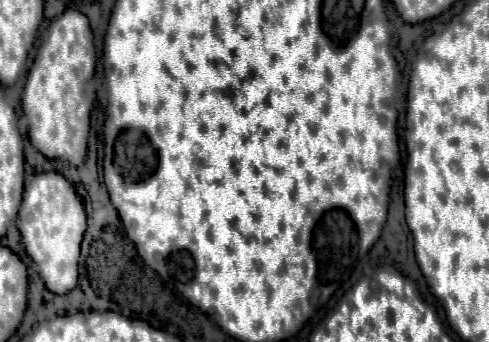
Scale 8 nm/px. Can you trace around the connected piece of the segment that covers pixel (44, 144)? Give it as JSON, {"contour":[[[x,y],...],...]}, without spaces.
{"contour":[[[70,10],[56,18],[44,36],[46,38],[38,48],[22,90],[22,112],[28,120],[28,140],[48,160],[62,160],[80,166],[86,156],[90,108],[94,102],[92,76],[96,52],[92,30],[84,14]]]}

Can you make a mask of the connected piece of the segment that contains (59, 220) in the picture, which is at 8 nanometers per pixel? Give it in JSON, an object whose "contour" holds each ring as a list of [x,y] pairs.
{"contour":[[[44,172],[32,176],[26,184],[24,200],[18,212],[18,230],[22,236],[22,246],[30,260],[38,266],[38,274],[44,286],[52,294],[66,294],[76,288],[78,280],[78,258],[80,242],[86,230],[84,204],[60,174]]]}

